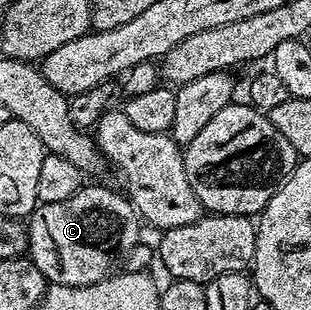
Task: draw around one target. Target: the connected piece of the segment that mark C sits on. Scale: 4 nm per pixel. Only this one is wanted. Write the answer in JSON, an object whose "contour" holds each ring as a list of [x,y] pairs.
{"contour":[[[84,185],[66,201],[39,203],[26,220],[25,226],[29,258],[37,265],[37,269],[41,269],[41,273],[51,285],[60,283],[66,287],[84,287],[87,283],[106,279],[116,270],[115,246],[118,243],[125,243],[124,245],[130,248],[141,242],[141,235],[139,235],[141,220],[132,207],[131,200],[126,194],[117,195],[105,187]]]}

